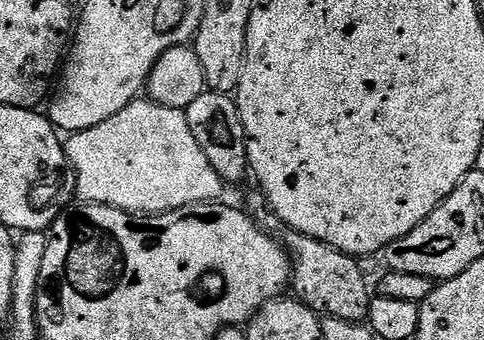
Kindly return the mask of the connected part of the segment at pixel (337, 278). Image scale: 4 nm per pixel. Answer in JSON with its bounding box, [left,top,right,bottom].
[245,190,373,324]

